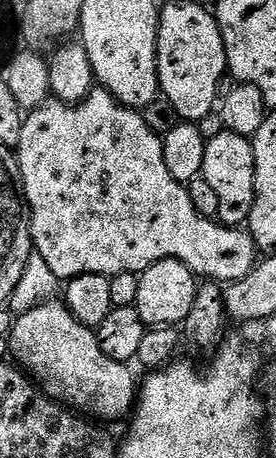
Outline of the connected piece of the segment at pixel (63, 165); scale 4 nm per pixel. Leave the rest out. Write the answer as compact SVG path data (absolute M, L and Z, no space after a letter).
M94 89L86 99L80 100L79 103L64 103L55 97L51 98L23 118L16 154L18 168L22 174L22 194L26 196L26 205L30 216L30 238L33 250L40 257L44 257L44 261L48 263L49 268L52 269L59 281L69 281L81 275L109 277L119 275L121 271L141 273L152 265L156 265L156 261L175 259L188 265L188 269L203 280L213 281L219 285L229 285L243 279L256 266L260 252L254 246L254 238L250 236L249 230L231 229L214 219L206 219L204 216L198 215L196 209L193 208L187 188L173 179L164 163L162 140L163 136L157 135L145 124L145 117L141 110L117 103L108 92L101 89Z

